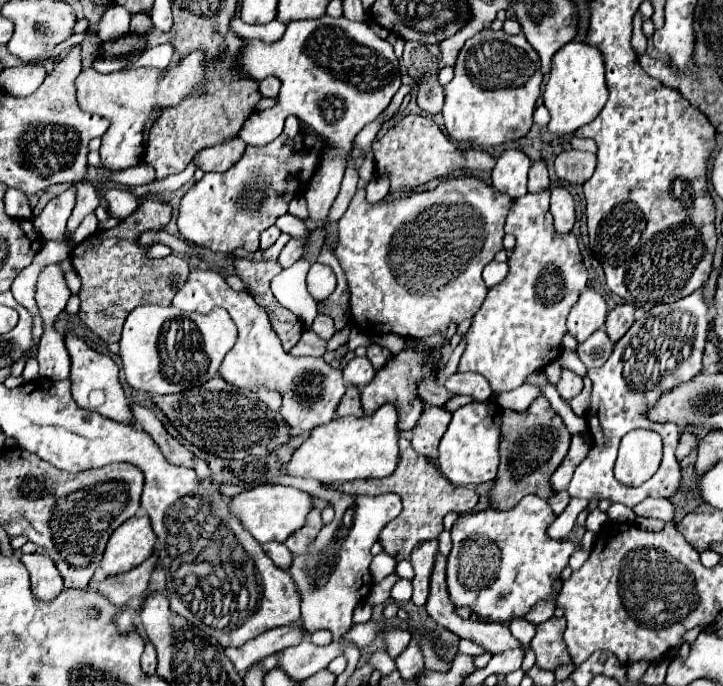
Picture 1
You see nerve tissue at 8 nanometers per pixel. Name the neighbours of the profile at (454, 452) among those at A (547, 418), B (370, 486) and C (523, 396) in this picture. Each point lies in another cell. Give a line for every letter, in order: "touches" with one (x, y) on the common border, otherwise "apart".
A: touches (499, 445)
B: touches (448, 479)
C: touches (497, 403)

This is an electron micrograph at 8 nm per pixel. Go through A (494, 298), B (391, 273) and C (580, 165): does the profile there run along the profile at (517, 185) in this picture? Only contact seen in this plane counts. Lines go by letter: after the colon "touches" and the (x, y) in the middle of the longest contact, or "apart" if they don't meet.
A: touches (520, 195)
B: touches (501, 191)
C: apart

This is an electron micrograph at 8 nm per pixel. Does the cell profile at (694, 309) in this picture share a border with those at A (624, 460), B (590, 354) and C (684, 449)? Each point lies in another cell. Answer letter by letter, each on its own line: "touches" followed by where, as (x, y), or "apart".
A: touches (618, 450)
B: touches (606, 361)
C: touches (676, 446)

